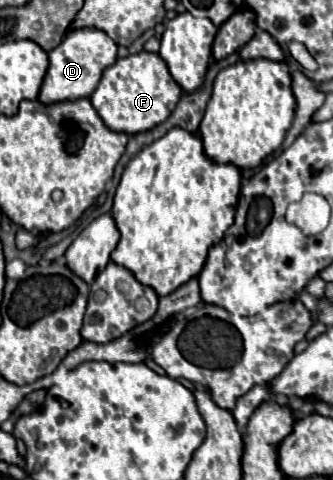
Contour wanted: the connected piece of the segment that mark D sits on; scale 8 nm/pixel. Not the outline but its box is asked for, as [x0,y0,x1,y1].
[38,27,118,105]

